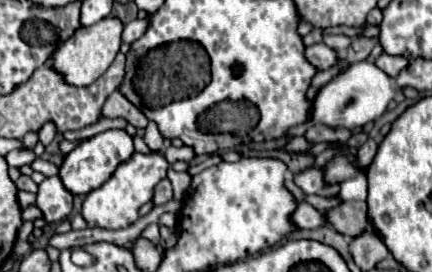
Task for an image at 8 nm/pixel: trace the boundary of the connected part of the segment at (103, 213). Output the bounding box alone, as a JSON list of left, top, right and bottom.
[83,153,169,229]

